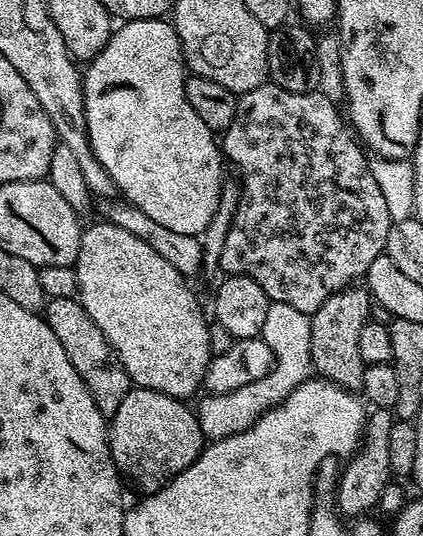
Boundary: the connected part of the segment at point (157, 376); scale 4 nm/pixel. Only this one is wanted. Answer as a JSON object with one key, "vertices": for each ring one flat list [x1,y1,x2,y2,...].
{"vertices":[[97,221,82,232,78,254,77,298,84,305,88,317,100,325,100,333,108,337,112,349,120,357,135,387,147,387,172,398,189,400,194,390,202,387,202,378,208,369,212,354,209,349,208,319,202,316,202,307,189,287,187,276,181,275,169,261,164,261,152,245,140,241,136,233,120,229,105,221]]}

